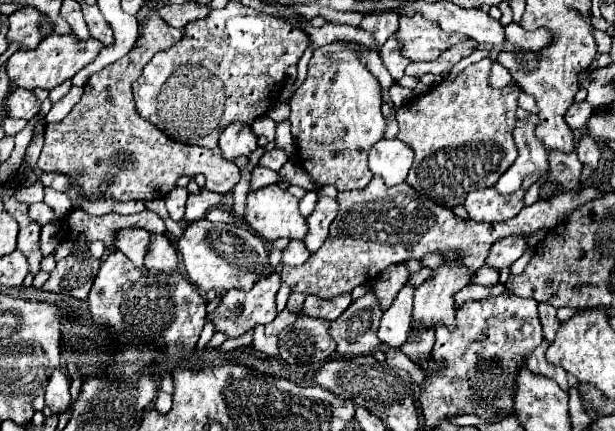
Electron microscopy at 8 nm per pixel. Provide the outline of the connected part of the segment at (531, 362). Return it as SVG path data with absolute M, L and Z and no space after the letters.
M544 341L542 345L538 345L538 349L534 349L534 353L526 359L526 367L530 369L530 373L534 375L542 375L542 377L548 377L548 379L554 379L562 389L570 389L568 387L568 375L562 367L556 367L556 365L550 365L544 357L548 349L548 341Z

